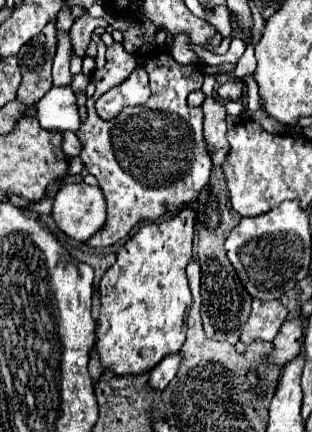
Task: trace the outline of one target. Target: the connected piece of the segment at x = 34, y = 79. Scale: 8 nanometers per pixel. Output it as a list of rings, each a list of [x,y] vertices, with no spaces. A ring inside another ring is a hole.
[[[55,21],[47,23],[31,43],[25,43],[17,55],[21,69],[21,85],[17,89],[17,101],[33,107],[53,85],[51,85],[51,65],[57,51],[57,31]]]

